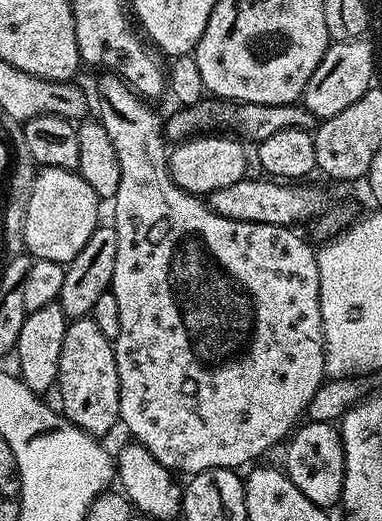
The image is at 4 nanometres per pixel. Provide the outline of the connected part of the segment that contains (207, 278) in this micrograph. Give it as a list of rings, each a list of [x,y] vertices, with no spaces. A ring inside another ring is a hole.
[[[107,72],[99,75],[100,83],[97,84],[96,90],[100,93],[100,114],[98,120],[106,128],[106,132],[110,132],[110,140],[114,140],[114,152],[118,152],[118,164],[122,168],[122,180],[118,180],[118,192],[114,199],[112,214],[114,225],[116,227],[116,235],[118,236],[118,256],[114,260],[114,276],[112,277],[111,291],[118,300],[118,324],[120,331],[114,340],[114,349],[116,352],[116,363],[118,364],[118,380],[120,381],[120,422],[125,426],[130,433],[133,434],[135,445],[146,448],[146,452],[150,452],[150,456],[154,456],[154,460],[158,460],[158,464],[162,464],[170,471],[179,472],[181,470],[184,476],[191,476],[209,470],[210,468],[226,468],[227,470],[236,470],[240,466],[247,467],[249,464],[255,463],[259,454],[264,454],[271,448],[275,442],[283,443],[285,439],[293,433],[294,427],[305,417],[310,400],[318,392],[320,383],[325,381],[326,375],[324,372],[324,329],[322,328],[322,316],[320,315],[320,281],[318,280],[318,264],[316,263],[316,250],[313,247],[308,247],[302,239],[295,233],[295,229],[286,226],[275,226],[274,224],[254,224],[253,222],[243,222],[242,220],[226,220],[226,216],[218,216],[208,207],[207,201],[203,197],[194,194],[185,194],[182,188],[178,188],[178,184],[174,184],[174,180],[170,176],[170,168],[168,167],[168,151],[164,136],[164,127],[161,118],[159,119],[155,112],[151,110],[149,103],[140,95],[135,94],[116,75]],[[148,198],[156,198],[148,206]]]

